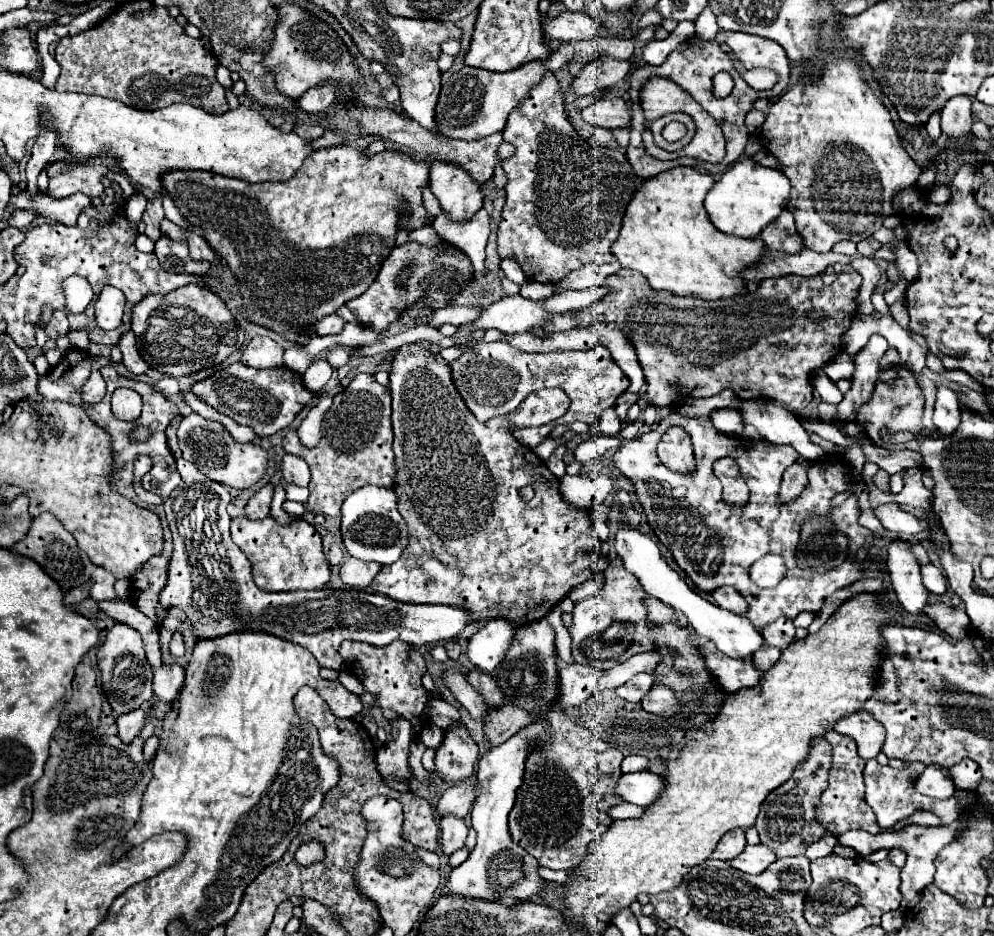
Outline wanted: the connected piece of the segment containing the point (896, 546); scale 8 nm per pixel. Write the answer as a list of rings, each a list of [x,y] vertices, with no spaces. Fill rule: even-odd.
[[[891,541],[887,545],[887,571],[891,575],[891,585],[901,607],[911,615],[921,615],[927,605],[929,591],[921,583],[919,563],[911,553],[911,547],[903,541]]]

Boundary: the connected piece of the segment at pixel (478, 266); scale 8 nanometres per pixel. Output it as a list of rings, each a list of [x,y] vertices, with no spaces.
[[[479,209],[465,223],[451,223],[443,217],[443,213],[439,213],[433,221],[433,229],[447,243],[461,247],[461,251],[469,255],[473,269],[477,273],[485,269],[485,245],[491,231],[491,219],[485,209]]]

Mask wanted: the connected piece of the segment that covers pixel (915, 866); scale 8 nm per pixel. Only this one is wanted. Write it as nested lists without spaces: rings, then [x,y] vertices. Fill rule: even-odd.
[[[965,817],[953,821],[951,825],[943,825],[943,827],[919,827],[919,825],[909,825],[905,829],[899,829],[899,831],[881,831],[877,835],[871,835],[871,833],[861,833],[861,831],[849,831],[849,833],[843,833],[839,837],[839,843],[843,845],[849,845],[857,851],[857,855],[871,855],[871,851],[877,851],[881,847],[899,847],[903,849],[907,854],[906,863],[901,869],[901,885],[900,892],[902,895],[901,907],[903,910],[910,909],[917,905],[917,901],[921,899],[921,893],[927,885],[933,883],[933,861],[935,861],[935,855],[945,847],[949,845],[949,841],[953,841],[961,829],[967,827],[967,821]]]

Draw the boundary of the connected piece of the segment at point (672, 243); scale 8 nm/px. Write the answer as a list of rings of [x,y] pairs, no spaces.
[[[675,167],[663,171],[647,181],[641,181],[641,187],[635,191],[633,199],[627,205],[623,227],[619,231],[617,241],[611,245],[611,253],[617,257],[621,267],[635,269],[643,277],[647,277],[653,289],[665,289],[677,293],[681,297],[703,297],[703,299],[721,299],[737,293],[745,293],[747,287],[737,281],[737,269],[741,265],[749,265],[749,261],[757,261],[757,253],[761,253],[763,241],[745,241],[737,237],[725,237],[725,233],[717,231],[707,217],[703,207],[703,195],[713,187],[715,179],[711,175],[699,173],[693,167]]]

